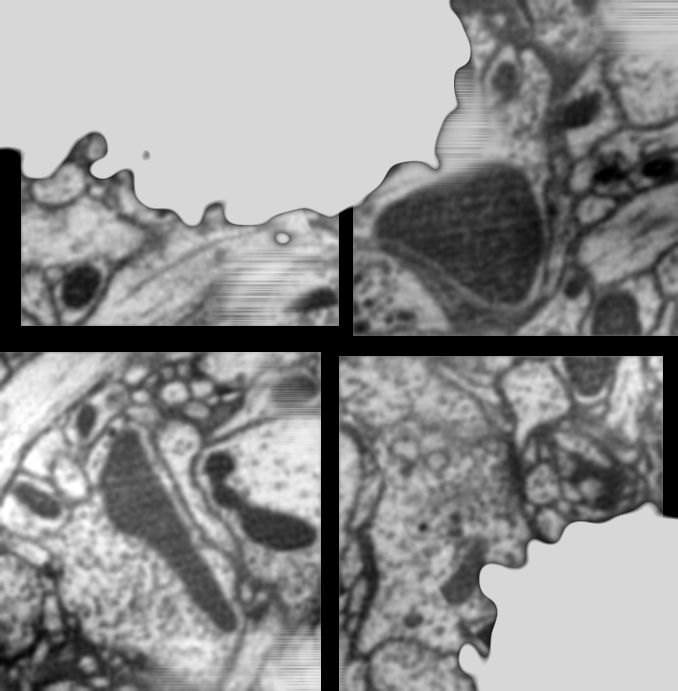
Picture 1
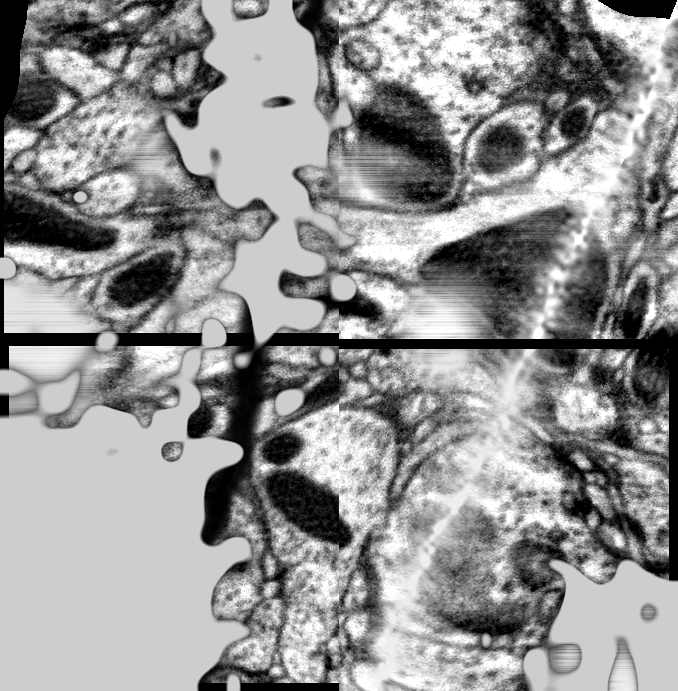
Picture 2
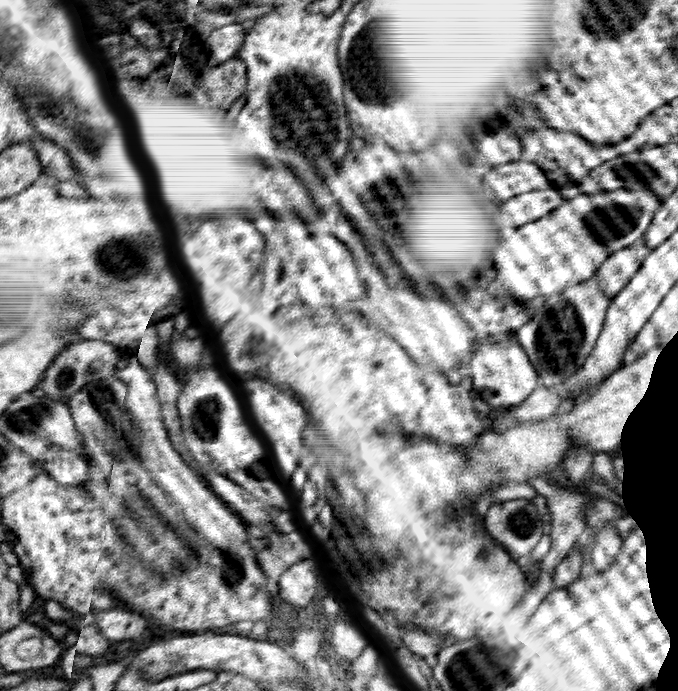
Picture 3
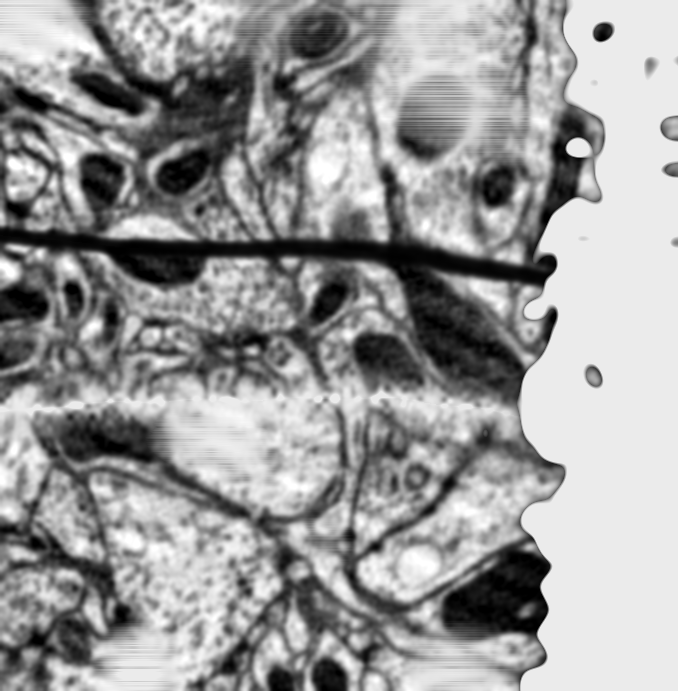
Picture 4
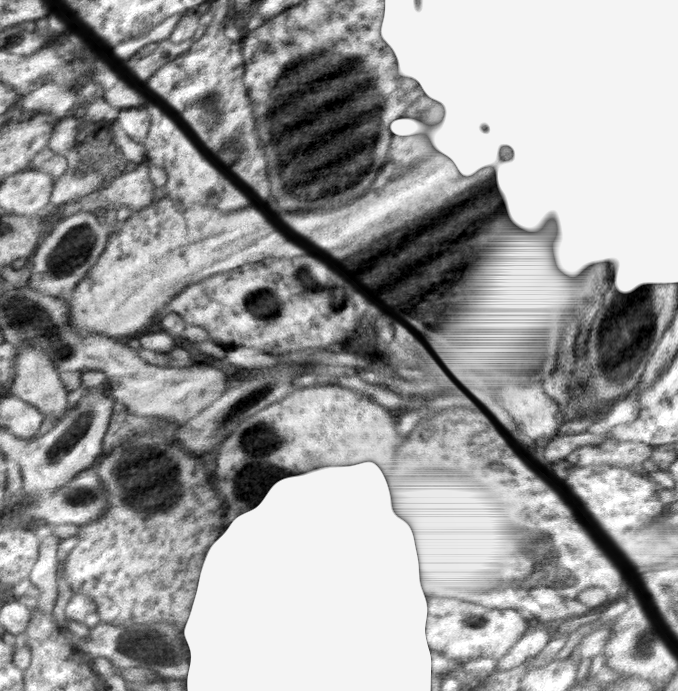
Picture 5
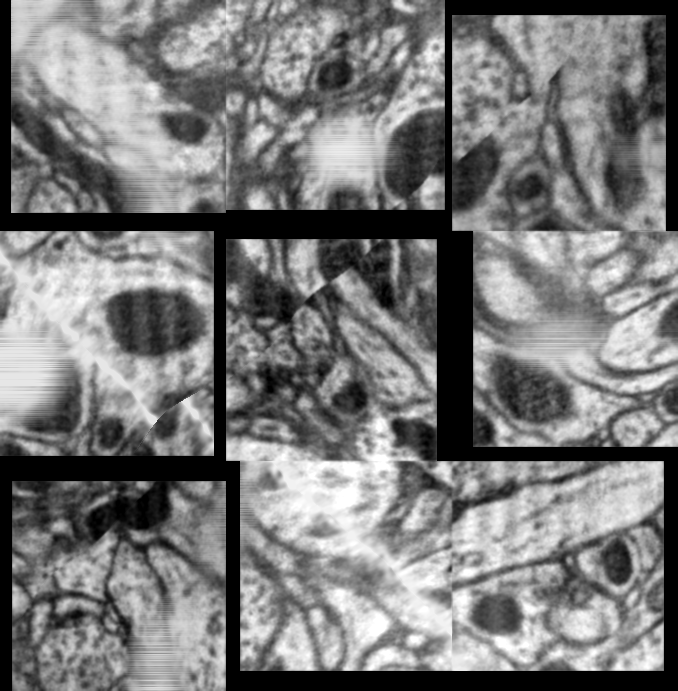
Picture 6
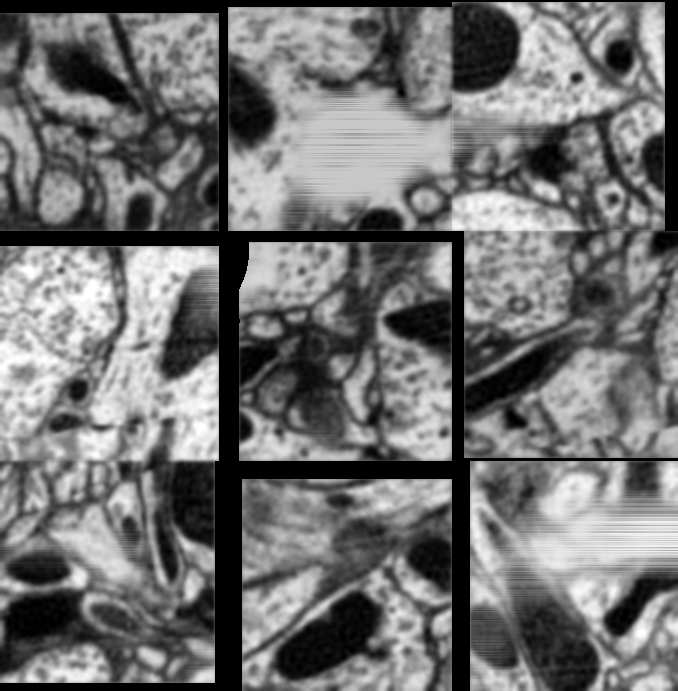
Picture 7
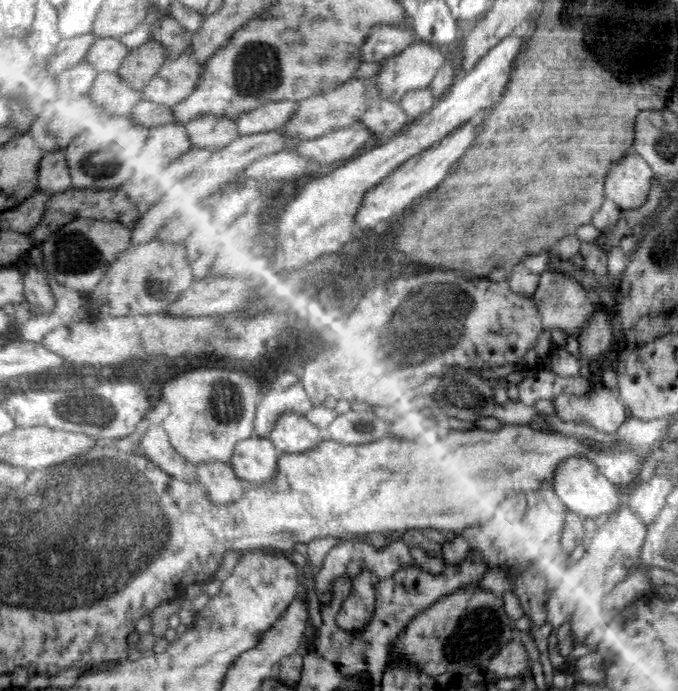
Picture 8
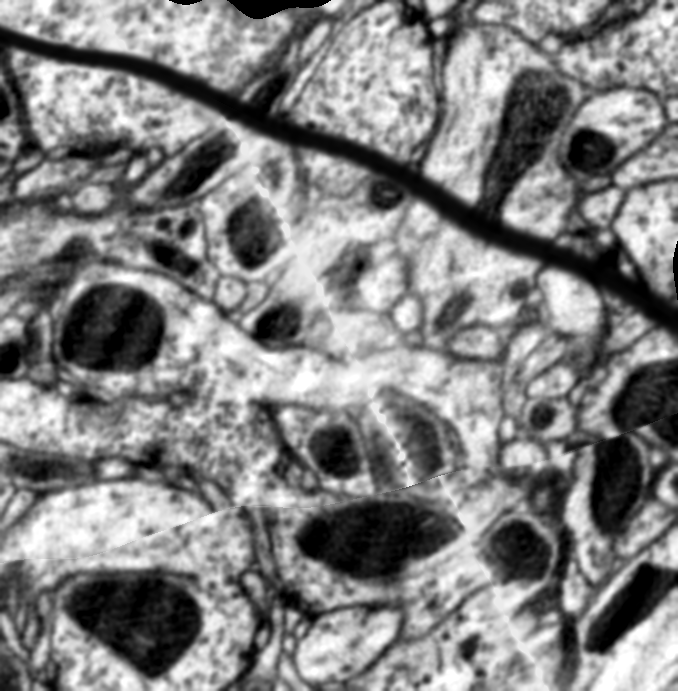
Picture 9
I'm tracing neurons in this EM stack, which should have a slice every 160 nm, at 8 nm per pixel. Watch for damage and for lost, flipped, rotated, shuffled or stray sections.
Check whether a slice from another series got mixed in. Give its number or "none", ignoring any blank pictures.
8

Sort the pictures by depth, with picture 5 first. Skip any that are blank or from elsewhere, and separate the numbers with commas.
5, 2, 1, 3, 6, 4, 7, 9

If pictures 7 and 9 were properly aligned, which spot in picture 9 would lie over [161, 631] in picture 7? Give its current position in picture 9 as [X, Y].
[39, 459]

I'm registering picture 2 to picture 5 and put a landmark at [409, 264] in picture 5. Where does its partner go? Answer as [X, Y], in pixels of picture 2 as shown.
[490, 271]

